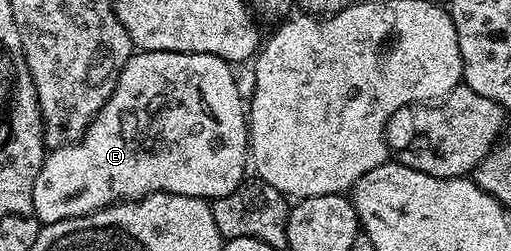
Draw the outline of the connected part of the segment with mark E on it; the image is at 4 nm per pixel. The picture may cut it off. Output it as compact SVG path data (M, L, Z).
M159 50L131 53L128 61L122 65L122 71L118 73L114 91L110 93L97 116L91 120L89 128L84 131L81 138L66 146L55 146L47 153L46 160L40 168L40 176L36 176L36 184L32 188L33 217L42 224L58 222L62 218L84 216L92 213L93 210L103 210L106 206L113 206L116 202L129 202L156 192L196 196L207 200L223 198L236 192L247 177L246 170L248 174L248 106L244 101L244 90L242 94L237 80L234 79L234 70L235 67L231 63L225 62L220 56L211 54L188 56L184 52L160 52Z

